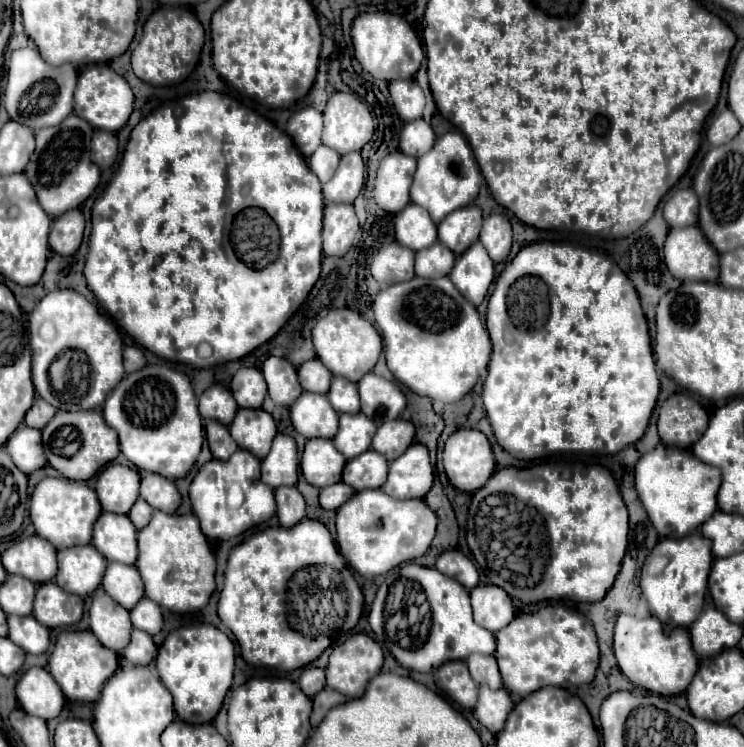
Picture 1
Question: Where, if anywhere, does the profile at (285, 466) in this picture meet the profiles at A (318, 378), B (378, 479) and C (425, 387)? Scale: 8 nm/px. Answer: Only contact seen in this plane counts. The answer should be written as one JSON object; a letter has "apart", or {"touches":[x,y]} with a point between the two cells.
{"A":"apart","B":"apart","C":"apart"}

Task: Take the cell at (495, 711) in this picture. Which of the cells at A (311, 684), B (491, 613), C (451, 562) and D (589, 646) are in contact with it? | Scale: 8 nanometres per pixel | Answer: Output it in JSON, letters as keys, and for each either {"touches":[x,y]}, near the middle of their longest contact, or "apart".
{"A":"apart","B":"apart","C":"apart","D":{"touches":[509,691]}}

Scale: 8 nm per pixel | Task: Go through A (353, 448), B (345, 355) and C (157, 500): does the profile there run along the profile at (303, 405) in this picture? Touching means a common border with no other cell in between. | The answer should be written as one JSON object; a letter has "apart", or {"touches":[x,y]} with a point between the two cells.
{"A":{"touches":[338,426]},"B":"apart","C":"apart"}

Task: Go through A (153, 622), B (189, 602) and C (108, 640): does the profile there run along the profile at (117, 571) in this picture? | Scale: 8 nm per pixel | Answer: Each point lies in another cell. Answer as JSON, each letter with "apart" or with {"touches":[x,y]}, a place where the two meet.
{"A":{"touches":[137,603]},"B":{"touches":[141,578]},"C":{"touches":[113,599]}}

